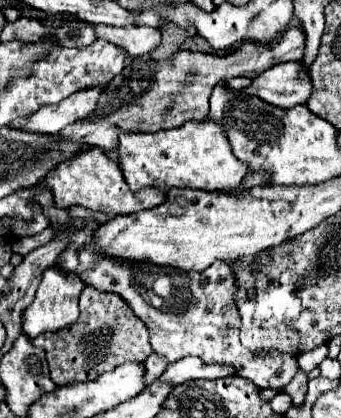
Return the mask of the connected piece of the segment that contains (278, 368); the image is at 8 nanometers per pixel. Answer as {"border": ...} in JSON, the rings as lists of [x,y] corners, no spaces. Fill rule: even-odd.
{"border":[[[101,259],[93,269],[87,269],[85,273],[81,271],[81,281],[85,285],[91,285],[101,291],[117,293],[131,309],[133,313],[145,323],[149,331],[149,343],[151,343],[151,355],[145,361],[147,373],[145,373],[145,385],[151,385],[157,377],[161,377],[167,369],[169,363],[179,361],[187,355],[195,355],[203,359],[205,363],[209,361],[229,361],[229,365],[237,365],[237,375],[253,381],[257,387],[269,387],[269,389],[281,389],[285,387],[293,375],[297,373],[297,359],[289,357],[279,351],[261,351],[255,355],[247,347],[241,345],[239,341],[239,313],[235,305],[235,281],[231,275],[231,269],[223,261],[215,261],[209,265],[205,271],[181,271],[175,267],[157,267],[151,261],[137,261],[137,263],[115,263],[111,259]],[[163,277],[167,281],[167,293],[155,293],[155,281]]]}

